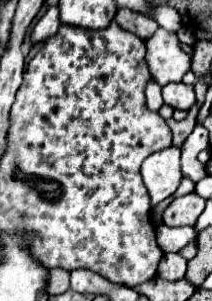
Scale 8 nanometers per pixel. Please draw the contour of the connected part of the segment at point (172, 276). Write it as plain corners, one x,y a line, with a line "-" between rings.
166,253
158,267
158,277
166,281
178,281
186,273
186,259
180,253

